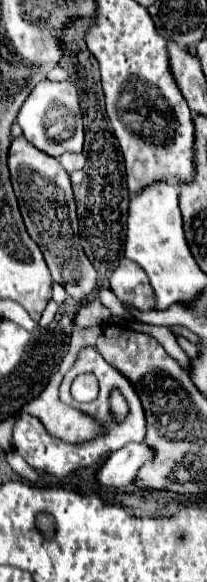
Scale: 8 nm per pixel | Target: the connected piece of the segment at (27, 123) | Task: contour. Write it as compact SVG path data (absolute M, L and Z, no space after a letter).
M42 80L22 104L16 120L26 140L48 156L60 158L64 152L82 152L84 124L80 114L80 100L78 100L76 86L70 82Z

